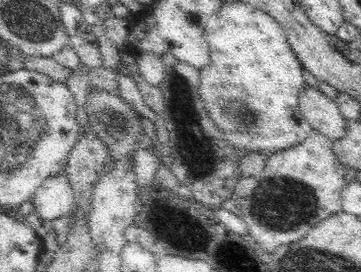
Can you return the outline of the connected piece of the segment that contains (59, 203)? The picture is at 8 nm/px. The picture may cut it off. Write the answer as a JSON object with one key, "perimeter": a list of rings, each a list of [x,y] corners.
{"perimeter":[[[66,171],[55,173],[42,181],[34,193],[32,203],[41,221],[53,221],[68,215],[74,206],[74,189]]]}

